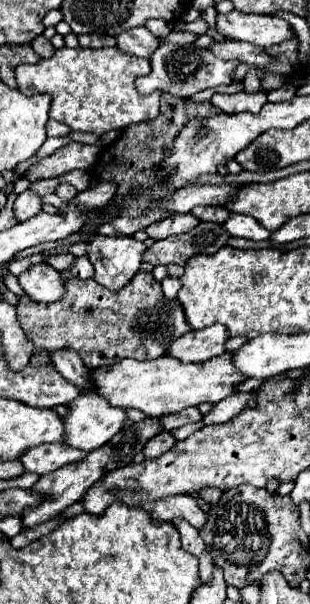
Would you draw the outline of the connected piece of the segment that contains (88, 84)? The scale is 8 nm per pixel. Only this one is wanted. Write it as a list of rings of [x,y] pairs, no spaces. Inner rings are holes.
[[[60,48],[48,60],[36,64],[18,64],[16,82],[18,90],[26,96],[48,94],[52,98],[50,118],[58,120],[74,132],[106,134],[110,130],[122,130],[128,124],[154,120],[160,112],[162,92],[142,96],[134,80],[150,72],[150,60],[128,56],[118,48]]]

